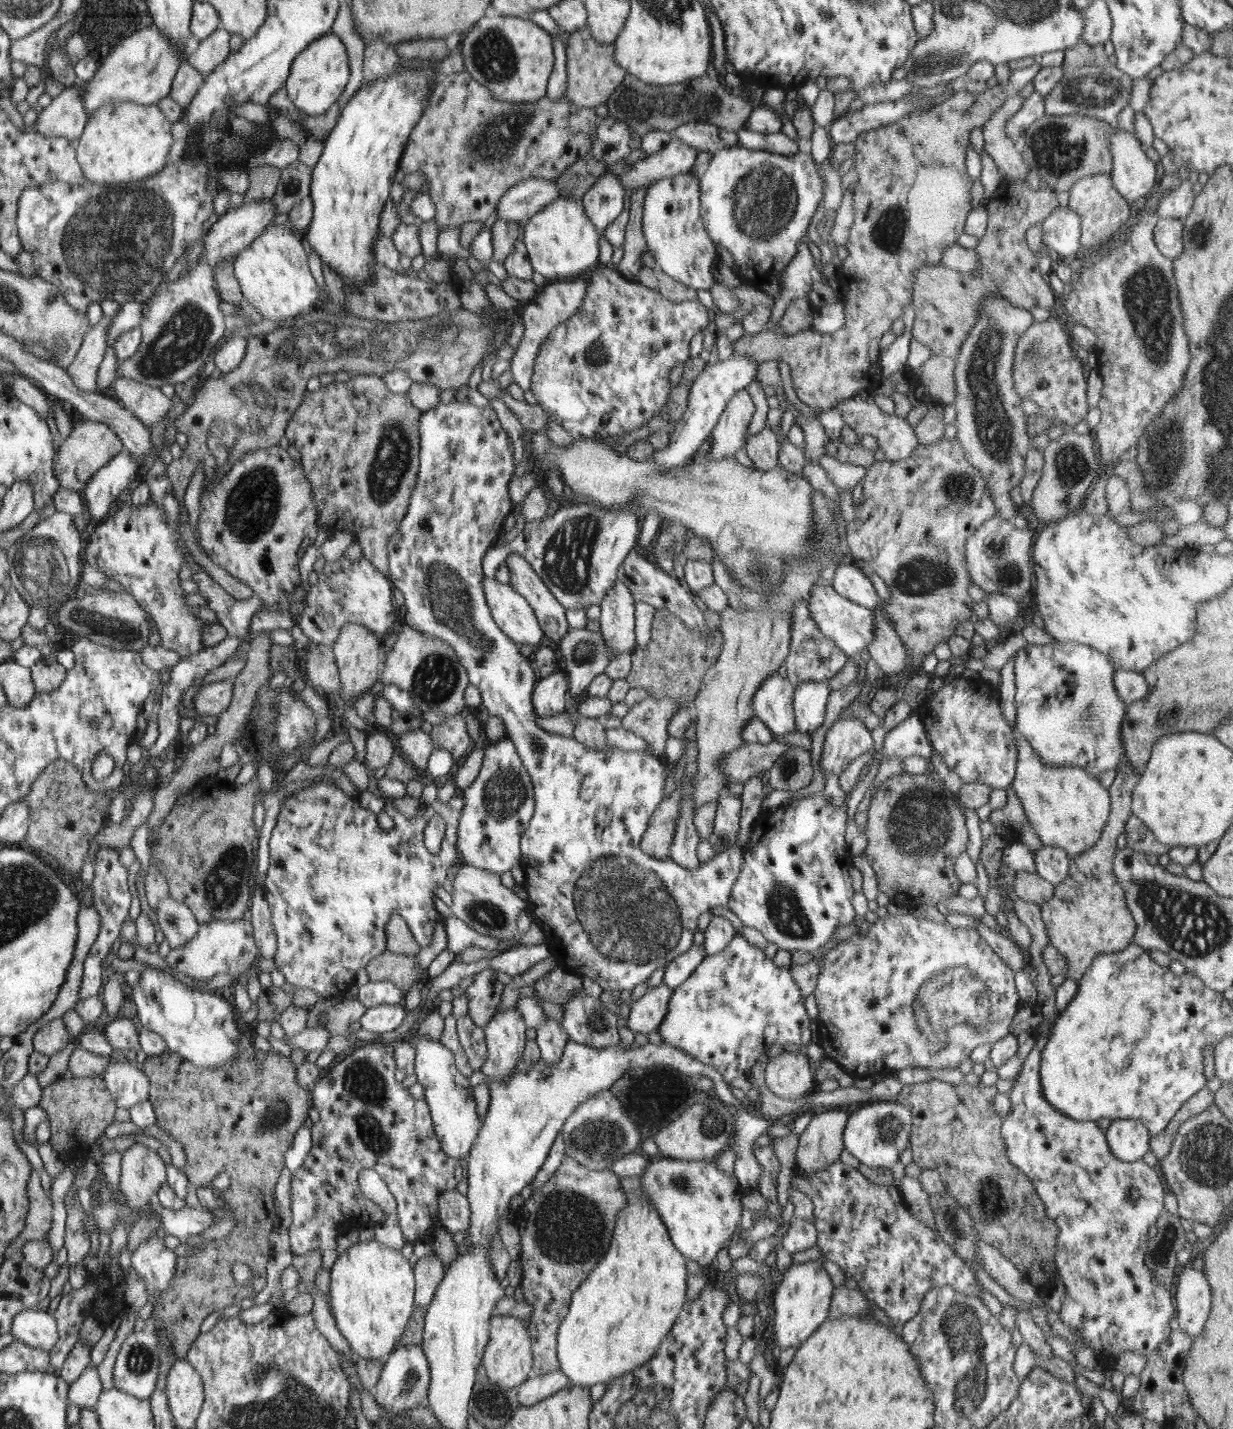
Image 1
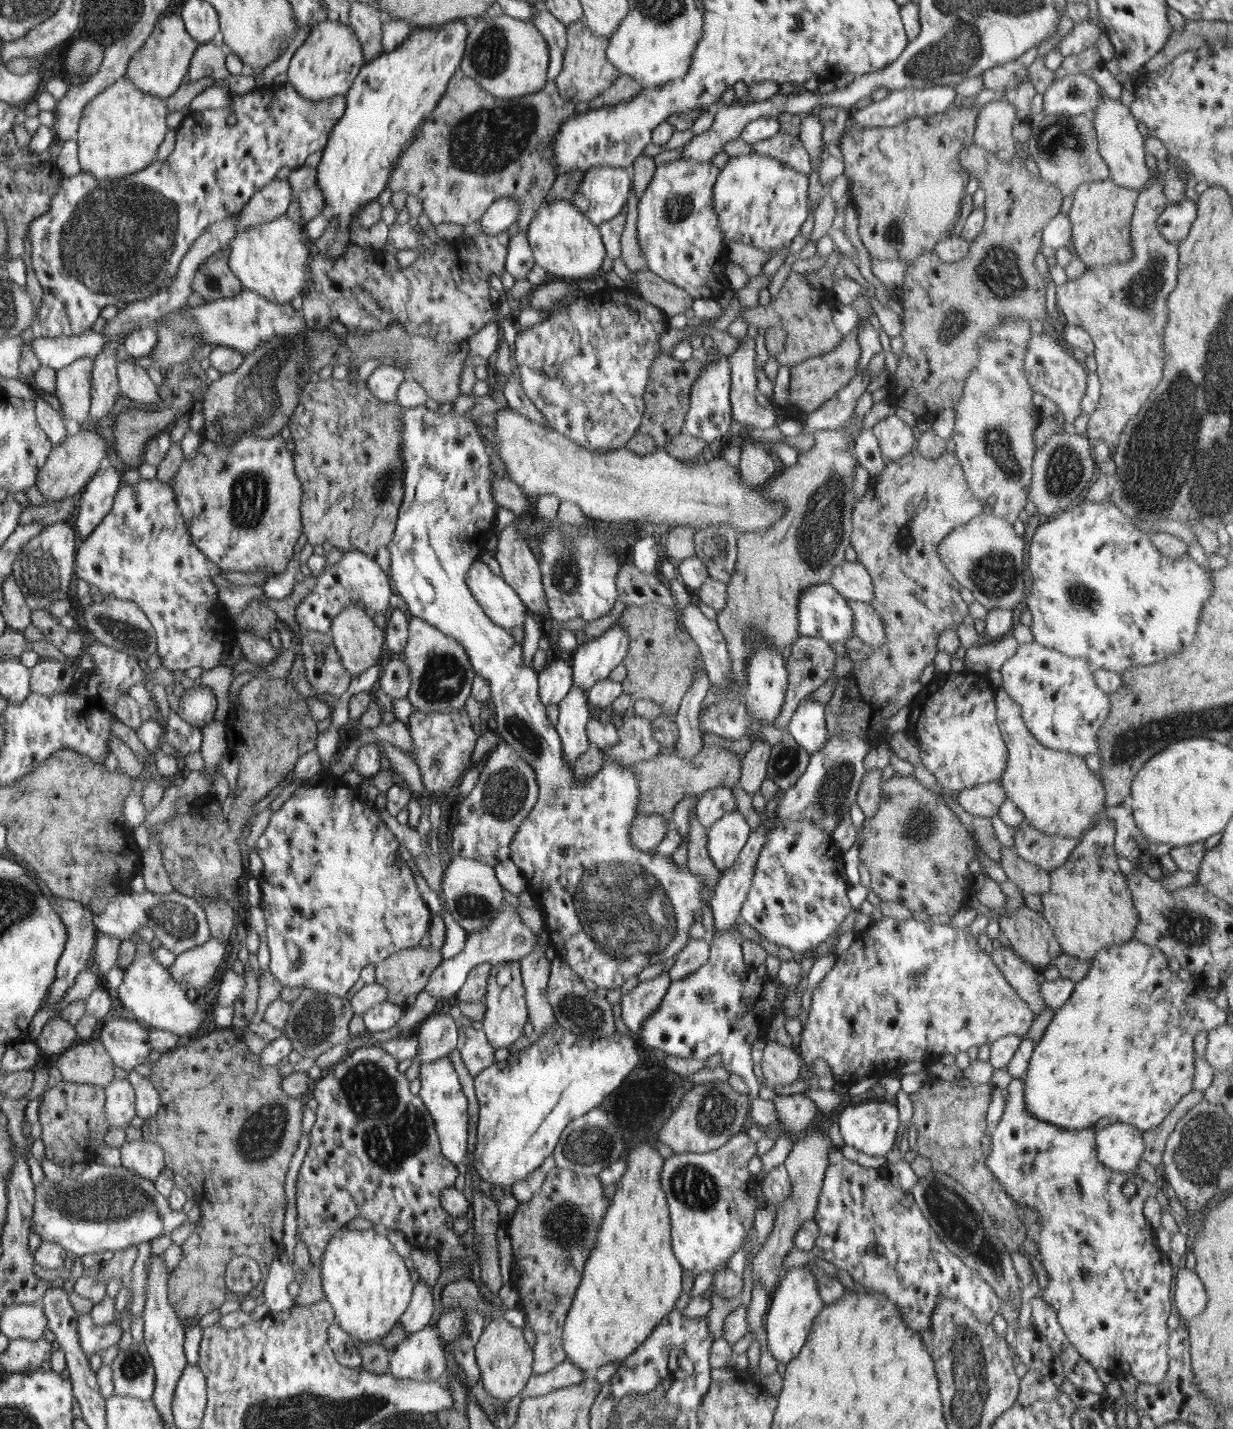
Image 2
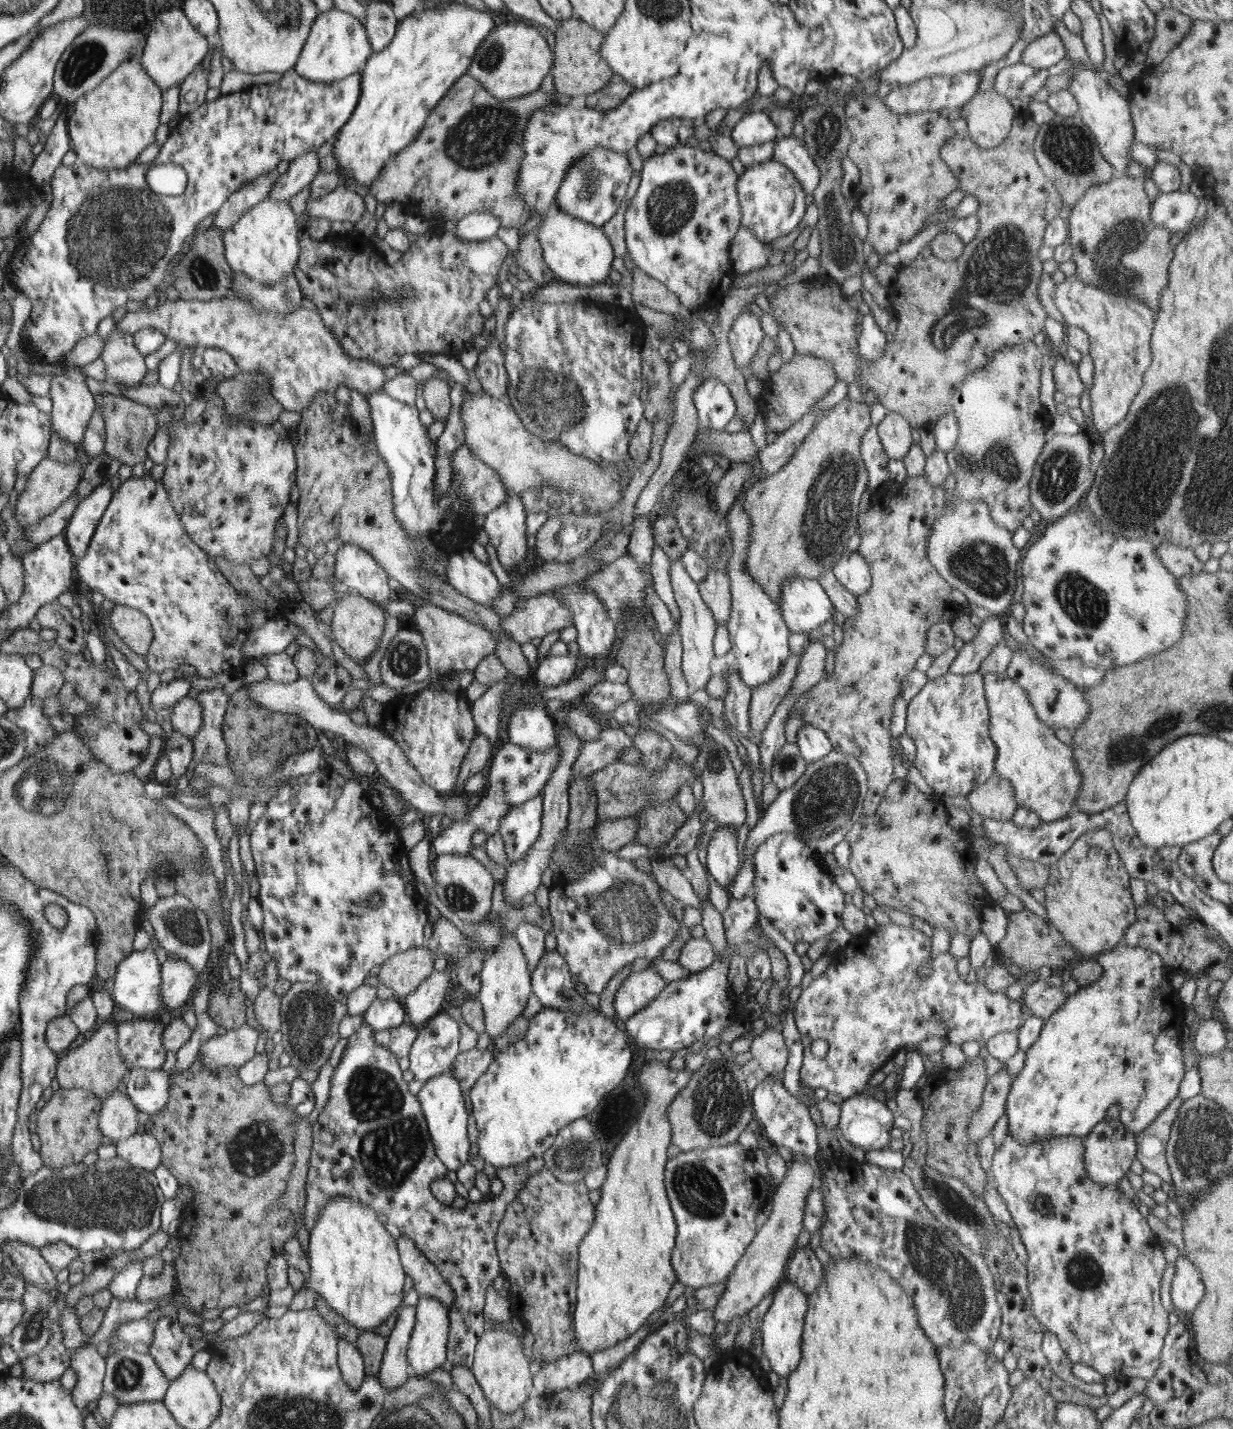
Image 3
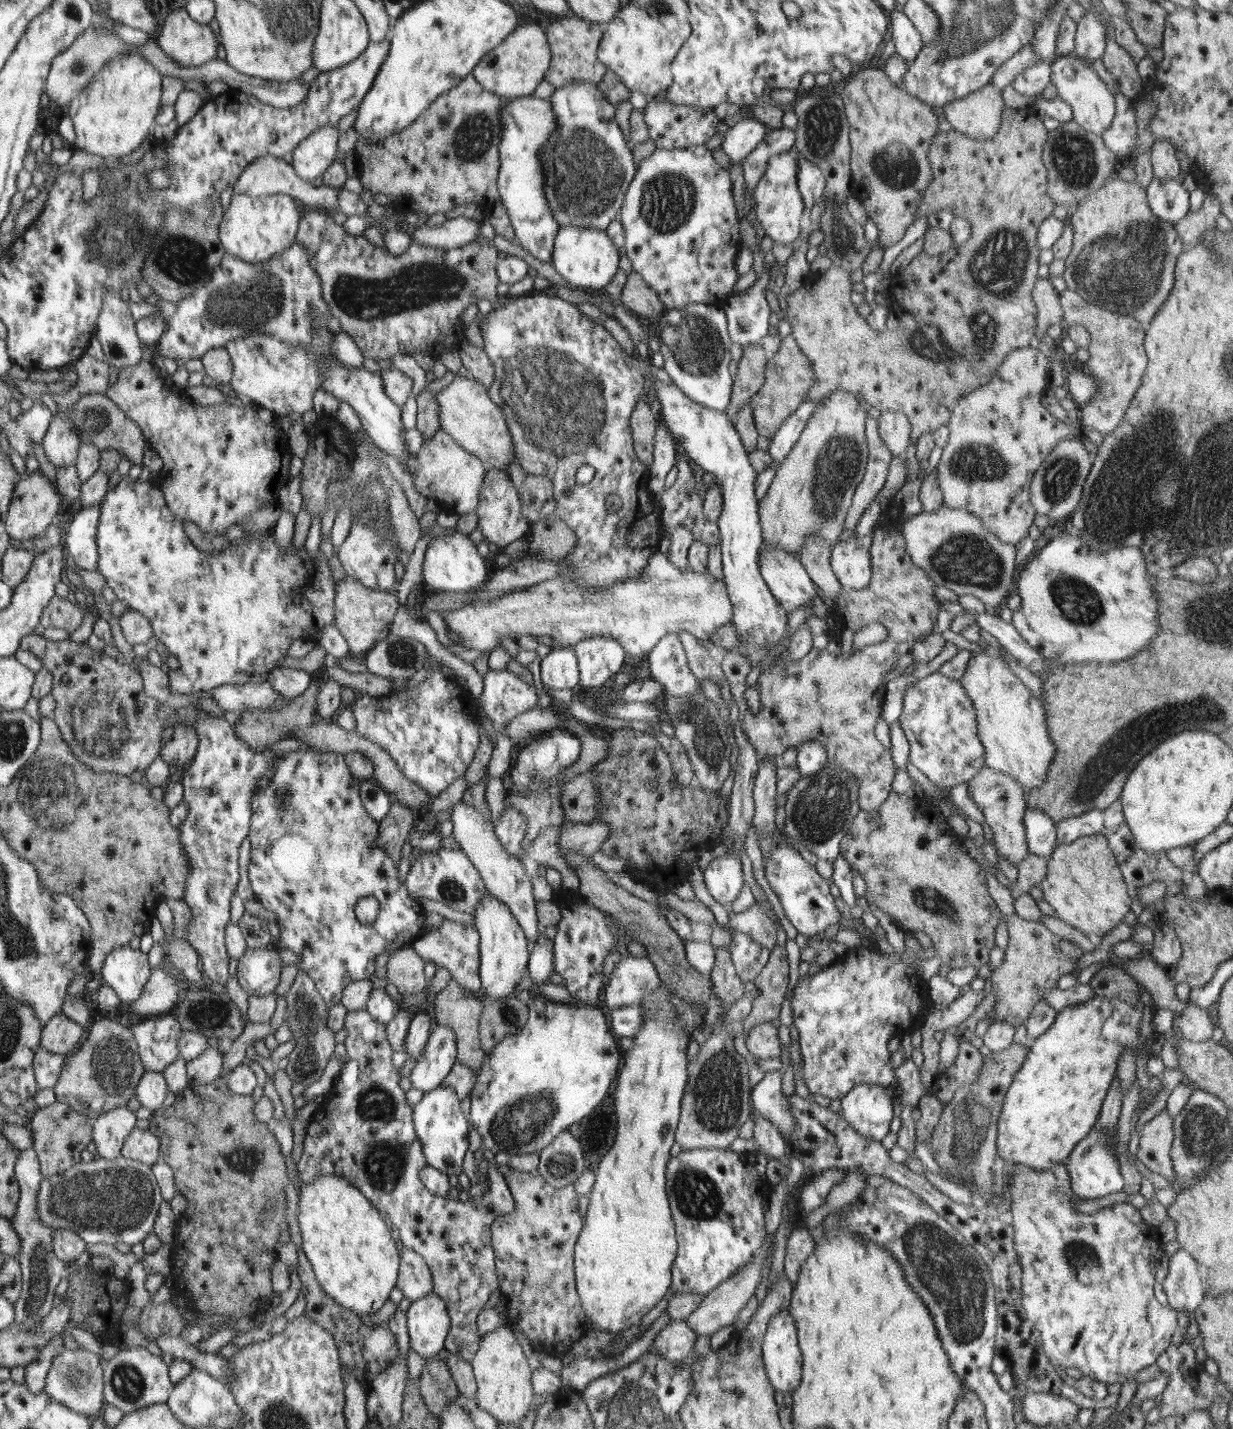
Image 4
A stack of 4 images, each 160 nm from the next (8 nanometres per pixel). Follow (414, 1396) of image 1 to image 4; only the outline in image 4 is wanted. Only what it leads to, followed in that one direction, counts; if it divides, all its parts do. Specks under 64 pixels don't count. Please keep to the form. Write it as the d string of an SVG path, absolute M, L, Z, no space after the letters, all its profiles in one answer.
M427 1294L406 1311L409 1346L422 1358L434 1358L446 1348L450 1336L451 1317L447 1303L438 1295Z

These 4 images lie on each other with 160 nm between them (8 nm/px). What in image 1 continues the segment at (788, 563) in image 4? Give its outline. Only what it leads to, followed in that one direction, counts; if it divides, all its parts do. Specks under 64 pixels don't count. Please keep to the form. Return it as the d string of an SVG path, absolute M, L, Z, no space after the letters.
M814 587L810 592L808 599L808 612L818 630L832 640L840 650L842 650L849 658L858 656L862 650L868 649L868 645L874 641L874 617L876 617L876 609L864 608L854 602L844 598L830 587Z

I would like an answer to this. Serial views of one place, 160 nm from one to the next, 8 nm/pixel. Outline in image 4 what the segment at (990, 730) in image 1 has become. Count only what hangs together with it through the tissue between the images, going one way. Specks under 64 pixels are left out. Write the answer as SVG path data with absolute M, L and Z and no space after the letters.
M938 671L919 678L904 695L898 722L910 744L908 762L919 768L941 790L968 784L985 766L985 748L976 734L976 709L960 681Z

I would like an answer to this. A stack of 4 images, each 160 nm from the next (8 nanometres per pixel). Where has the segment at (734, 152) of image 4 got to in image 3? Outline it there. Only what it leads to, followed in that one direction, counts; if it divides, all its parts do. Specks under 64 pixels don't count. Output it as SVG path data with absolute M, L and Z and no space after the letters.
M767 111L745 115L734 126L731 133L731 138L738 148L760 145L779 137L776 126L770 120Z

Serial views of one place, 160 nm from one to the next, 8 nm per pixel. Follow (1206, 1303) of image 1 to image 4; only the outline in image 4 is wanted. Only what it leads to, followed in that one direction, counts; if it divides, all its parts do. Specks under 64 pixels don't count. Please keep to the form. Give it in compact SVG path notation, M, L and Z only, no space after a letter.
M1180 1248L1169 1258L1168 1274L1162 1283L1169 1306L1177 1311L1195 1311L1205 1300L1198 1263Z

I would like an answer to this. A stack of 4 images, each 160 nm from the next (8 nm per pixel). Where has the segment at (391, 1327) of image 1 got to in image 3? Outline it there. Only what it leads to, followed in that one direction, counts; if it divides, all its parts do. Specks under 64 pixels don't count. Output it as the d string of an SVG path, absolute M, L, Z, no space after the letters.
M346 1197L324 1205L309 1234L310 1288L350 1324L362 1330L380 1326L402 1304L404 1270L396 1240L378 1222L376 1211Z

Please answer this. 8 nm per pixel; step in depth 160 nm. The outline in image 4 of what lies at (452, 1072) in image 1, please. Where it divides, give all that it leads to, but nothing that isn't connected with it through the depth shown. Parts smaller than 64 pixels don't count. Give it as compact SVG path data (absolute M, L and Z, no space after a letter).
M434 1088L430 1092L426 1092L424 1097L414 1109L412 1122L415 1126L416 1136L423 1143L423 1150L427 1158L427 1164L440 1170L444 1174L459 1175L462 1172L462 1160L464 1154L468 1152L468 1128L470 1124L466 1122L462 1108L460 1108L460 1100L454 1088Z

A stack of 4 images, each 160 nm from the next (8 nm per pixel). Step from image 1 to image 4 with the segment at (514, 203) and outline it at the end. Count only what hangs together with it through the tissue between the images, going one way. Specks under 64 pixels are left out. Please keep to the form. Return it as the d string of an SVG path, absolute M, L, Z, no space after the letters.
M457 216L442 225L428 227L425 223L414 231L413 239L420 246L439 249L454 249L472 243L480 234L480 223L476 219Z

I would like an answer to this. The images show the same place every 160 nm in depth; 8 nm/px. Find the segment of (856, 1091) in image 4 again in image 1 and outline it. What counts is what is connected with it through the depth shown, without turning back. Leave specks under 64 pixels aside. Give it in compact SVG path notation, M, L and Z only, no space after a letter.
M869 1102L853 1108L844 1127L844 1148L866 1166L890 1168L898 1162L900 1154L908 1146L912 1119L911 1111L897 1102Z

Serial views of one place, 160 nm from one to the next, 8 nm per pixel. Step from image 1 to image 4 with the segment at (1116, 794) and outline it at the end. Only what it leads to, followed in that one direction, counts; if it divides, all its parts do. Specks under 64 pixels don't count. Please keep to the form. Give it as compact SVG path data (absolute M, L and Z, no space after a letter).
M1102 834L1080 837L1062 844L1050 855L1048 877L1041 885L1044 899L1054 908L1055 916L1086 936L1096 934L1100 938L1123 922L1132 904L1128 895L1131 886L1122 876L1109 842Z

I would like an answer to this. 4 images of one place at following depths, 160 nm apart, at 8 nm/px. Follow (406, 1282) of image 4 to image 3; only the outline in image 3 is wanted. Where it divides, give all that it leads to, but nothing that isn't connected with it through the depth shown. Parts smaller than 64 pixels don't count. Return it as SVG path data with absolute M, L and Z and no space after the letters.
M398 1237L400 1260L406 1274L412 1277L413 1287L419 1296L426 1295L439 1299L449 1310L453 1307L456 1293L453 1286L438 1272L438 1269L427 1262L422 1251L416 1248L411 1238Z

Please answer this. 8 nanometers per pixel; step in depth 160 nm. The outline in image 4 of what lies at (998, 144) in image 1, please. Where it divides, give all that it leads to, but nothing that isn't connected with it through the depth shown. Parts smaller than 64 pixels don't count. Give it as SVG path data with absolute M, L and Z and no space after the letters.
M988 84L980 90L944 104L942 119L948 121L955 131L978 140L992 140L1003 122L1005 104L1002 90Z

